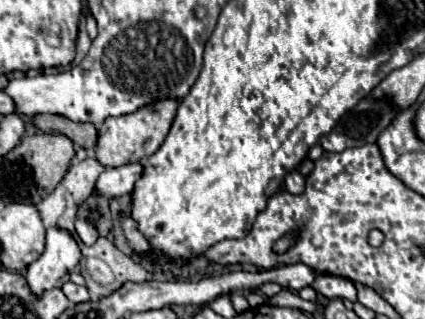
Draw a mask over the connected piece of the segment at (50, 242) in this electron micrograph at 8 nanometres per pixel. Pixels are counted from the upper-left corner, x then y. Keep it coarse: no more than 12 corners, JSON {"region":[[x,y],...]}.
{"region":[[47,229],[43,255],[27,267],[35,297],[69,281],[81,259],[63,229]]}

